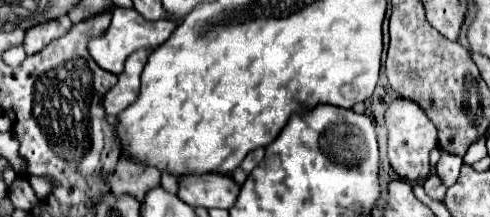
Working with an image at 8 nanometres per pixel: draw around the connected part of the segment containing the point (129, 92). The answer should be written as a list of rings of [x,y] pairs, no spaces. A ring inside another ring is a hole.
[[[139,50],[133,52],[127,62],[123,74],[119,74],[119,82],[105,94],[103,108],[107,114],[117,116],[123,112],[131,102],[135,102],[139,94],[139,78],[141,78],[141,68],[145,66],[149,56],[149,50]]]

